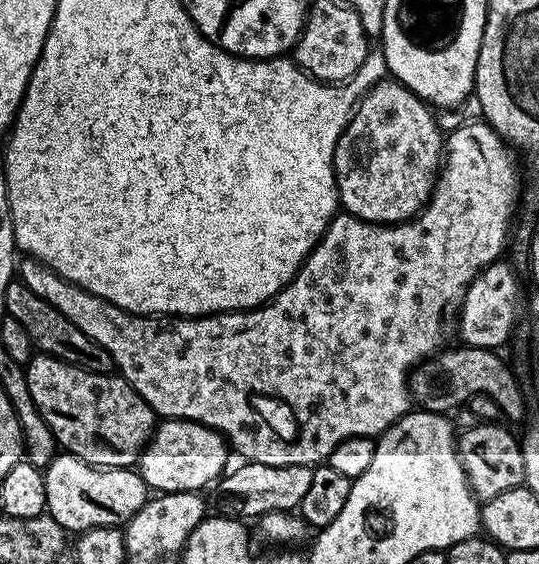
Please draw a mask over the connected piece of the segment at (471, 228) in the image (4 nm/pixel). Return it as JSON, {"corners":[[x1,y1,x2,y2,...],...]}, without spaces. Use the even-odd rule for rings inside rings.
{"corners":[[478,121,479,123,463,123,456,129,452,135,448,134,445,139,445,154,443,157,443,166,440,167,438,176,435,180,435,188,431,191,431,197,427,200,423,210,413,219,408,219,402,223,367,223,364,219,359,219,355,215,348,215,346,213,336,214,331,223,327,227,327,231,323,234,319,244,307,254,307,260,300,265,298,273,291,278,291,283,282,287,268,303,263,303,259,307,253,307,250,311,223,311,220,315,200,315,198,317,184,317,182,315,135,315,131,311,123,311,117,305,113,305,109,301,105,301,101,297,97,297,93,293,89,293,85,289,81,289,77,285,73,285,65,277,61,277,53,269,49,269,43,263,38,263,36,259,27,257,18,264,17,279,18,282,25,284,32,293,37,293,37,297,41,297,45,301,49,301,49,305,53,305,53,309,57,309,57,313,62,313,63,316,69,317,69,321,73,321,73,325,77,325,77,329,81,329,81,333,85,333,85,337,89,337,93,341,97,341,97,345,101,345,101,349,106,349,109,352,109,357,113,357,115,362,115,371,138,393,144,401,146,401,151,408,155,410,156,416,163,419,188,419,194,423,200,423,206,427,212,427,215,431,219,432,224,439,227,440,230,450,235,451,244,460,252,463,260,463,261,465,273,465,274,467,284,467,285,465,305,465,311,467,312,465,319,465,326,461,333,449,337,449,337,445,341,445,341,441,345,441,349,437,365,437,366,435,378,437,384,431,388,431,395,422,402,415,406,415,408,411,412,410,413,400,411,397,411,389,409,386,409,376,412,370,419,366,424,359,430,359,432,355,436,354,448,342,447,339,447,323,443,318,446,317,447,311,454,312,456,308,463,302,463,295,467,292,467,287,475,280,483,268,488,267,491,263,500,262,501,256,499,255,508,250,509,236,513,231,513,218,511,214,516,214,517,208,521,203,521,182,519,183,519,171,521,175,521,167,515,164,517,158,516,152,512,150,508,143,501,138,495,131,495,128,486,121]]}

